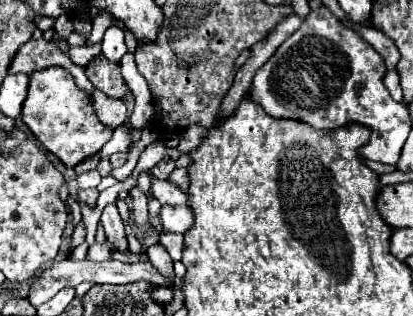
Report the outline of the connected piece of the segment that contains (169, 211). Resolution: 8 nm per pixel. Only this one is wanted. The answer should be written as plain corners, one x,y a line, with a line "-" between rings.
163,205
159,211
159,219
163,223
165,233
185,233
193,225
193,213
187,205
183,207

